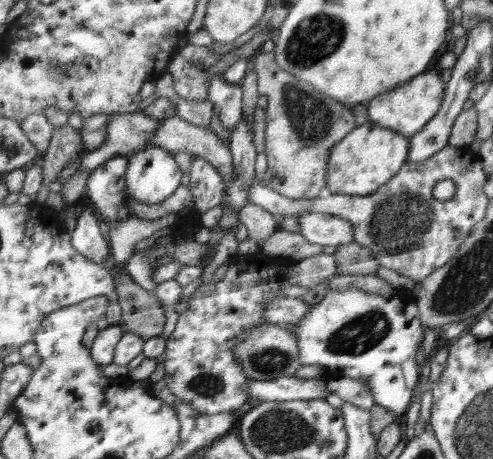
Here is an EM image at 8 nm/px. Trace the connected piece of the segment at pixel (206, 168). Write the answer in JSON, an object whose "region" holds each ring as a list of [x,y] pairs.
{"region":[[[192,154],[190,182],[188,188],[193,194],[194,209],[201,213],[220,204],[225,194],[226,184],[223,176],[198,154]]]}

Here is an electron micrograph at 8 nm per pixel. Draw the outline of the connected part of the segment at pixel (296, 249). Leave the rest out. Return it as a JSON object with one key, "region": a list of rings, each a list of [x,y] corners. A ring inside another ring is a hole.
{"region":[[[283,228],[274,232],[259,246],[260,254],[270,254],[271,257],[290,258],[296,261],[323,254],[322,245],[312,244],[302,234],[285,231]]]}

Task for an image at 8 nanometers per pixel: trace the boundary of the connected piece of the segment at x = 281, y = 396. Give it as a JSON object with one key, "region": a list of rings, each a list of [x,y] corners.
{"region":[[[280,377],[276,380],[250,380],[249,397],[261,401],[325,399],[327,382],[318,379]]]}

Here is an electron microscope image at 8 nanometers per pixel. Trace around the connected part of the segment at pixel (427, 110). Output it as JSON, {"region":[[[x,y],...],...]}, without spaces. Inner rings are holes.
{"region":[[[432,70],[426,71],[426,74],[417,74],[403,86],[374,97],[372,101],[368,102],[366,111],[369,121],[412,138],[413,134],[424,129],[433,121],[434,117],[437,117],[438,110],[441,109],[444,100],[444,82],[438,76],[438,72]]]}

